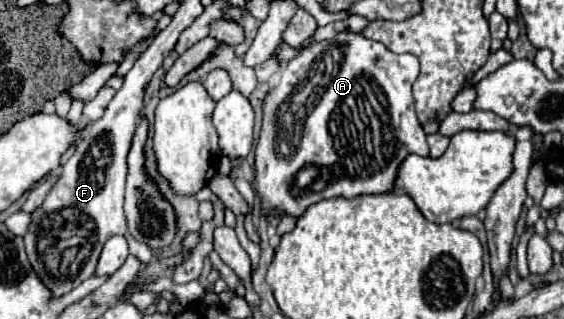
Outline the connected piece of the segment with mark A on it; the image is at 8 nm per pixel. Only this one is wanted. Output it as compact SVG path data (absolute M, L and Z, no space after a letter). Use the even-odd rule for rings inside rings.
M350 29L340 31L334 39L328 41L312 41L308 47L302 47L284 67L282 79L276 87L272 87L266 97L264 97L264 117L262 117L262 131L260 139L256 145L256 161L254 161L254 179L252 189L260 201L260 209L266 219L272 217L300 217L308 205L318 203L322 199L332 199L332 197L344 197L344 199L354 199L364 193L384 193L384 191L394 191L394 175L398 169L398 163L408 153L418 153L418 155L428 155L428 145L426 145L426 133L418 121L416 109L414 109L414 99L412 99L412 85L420 75L420 63L418 57L412 53L392 53L384 43L374 41L364 37L362 33L354 33ZM304 169L312 169L314 177L310 183L302 185L298 183L298 175Z

